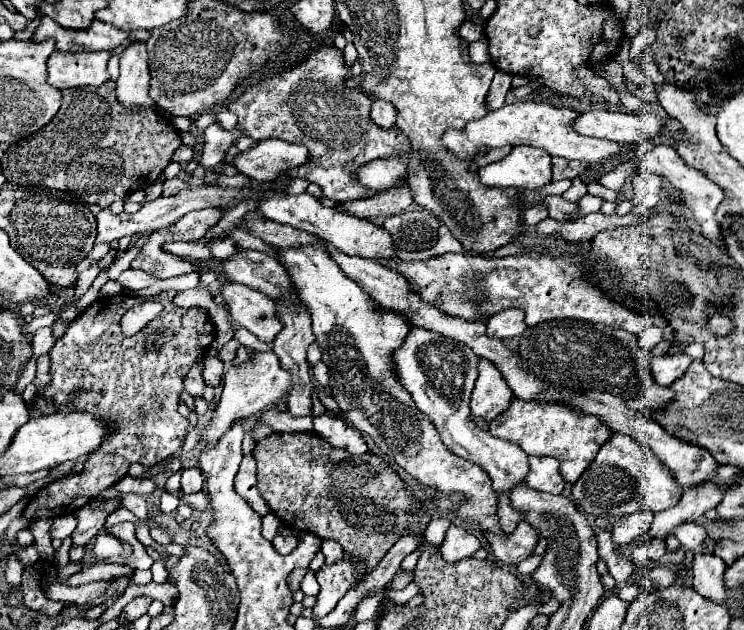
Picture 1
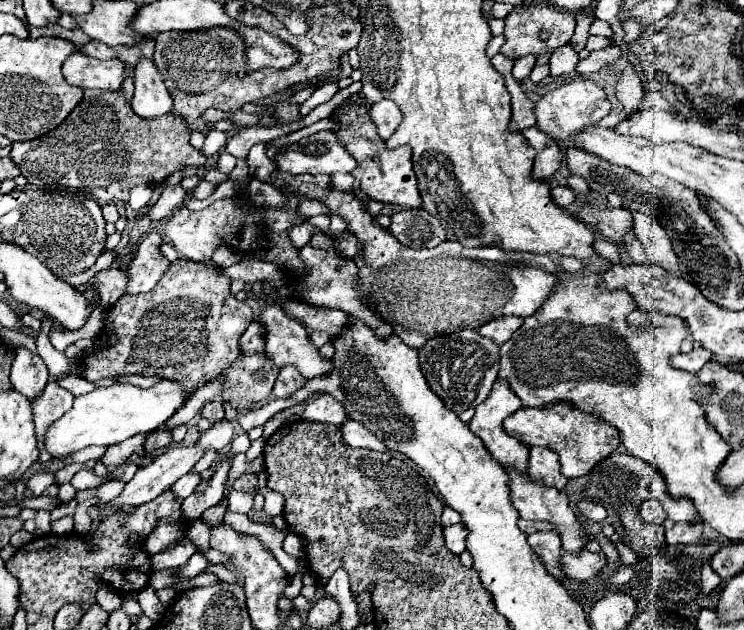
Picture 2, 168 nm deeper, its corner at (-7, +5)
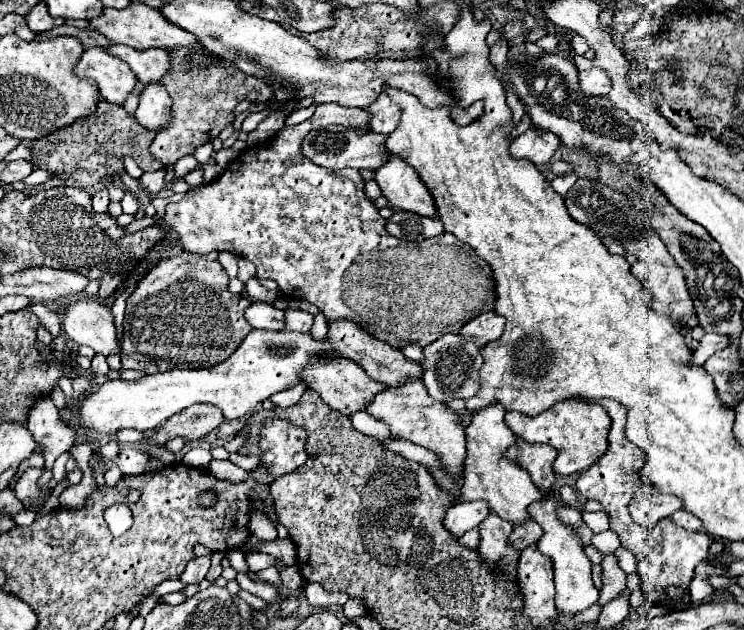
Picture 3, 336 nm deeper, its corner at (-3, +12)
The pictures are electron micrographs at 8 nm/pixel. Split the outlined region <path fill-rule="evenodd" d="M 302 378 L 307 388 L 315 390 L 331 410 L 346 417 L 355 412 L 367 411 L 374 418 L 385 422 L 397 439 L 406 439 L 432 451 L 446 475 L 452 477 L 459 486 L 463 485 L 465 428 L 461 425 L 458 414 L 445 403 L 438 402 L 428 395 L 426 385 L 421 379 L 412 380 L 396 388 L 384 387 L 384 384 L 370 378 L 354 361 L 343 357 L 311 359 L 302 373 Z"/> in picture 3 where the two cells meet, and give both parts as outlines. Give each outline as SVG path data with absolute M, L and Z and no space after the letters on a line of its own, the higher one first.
M343 357L311 359L302 373L302 378L307 388L315 390L331 410L346 417L352 416L355 412L367 411L368 405L374 401L376 394L385 390L384 384L376 382L358 364Z
M421 379L412 380L396 388L385 387L384 392L376 394L374 401L368 405L367 412L381 422L385 422L397 439L406 439L432 451L446 475L452 477L459 486L463 485L466 455L465 428L461 425L458 414L445 403L438 402L428 395L426 385Z

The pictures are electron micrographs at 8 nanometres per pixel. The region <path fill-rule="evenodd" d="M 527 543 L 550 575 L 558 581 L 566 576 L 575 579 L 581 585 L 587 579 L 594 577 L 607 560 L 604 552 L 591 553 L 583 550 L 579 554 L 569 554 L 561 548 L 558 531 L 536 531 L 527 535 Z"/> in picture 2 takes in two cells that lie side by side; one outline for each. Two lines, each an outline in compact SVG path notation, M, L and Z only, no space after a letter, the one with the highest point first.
M536 531L527 535L527 543L547 571L558 581L563 579L564 573L560 568L561 540L558 531Z
M566 550L560 551L560 568L564 576L575 579L581 585L587 579L594 577L606 563L604 552L591 553L583 550L579 554L569 554Z

